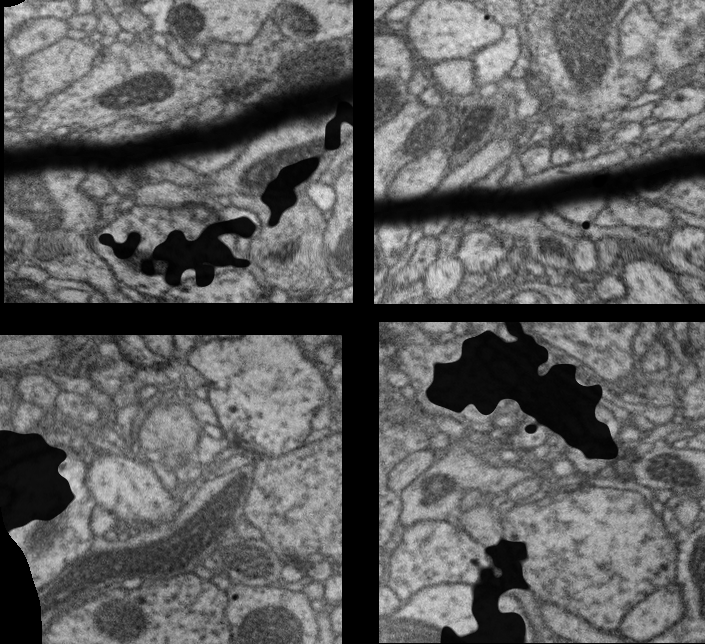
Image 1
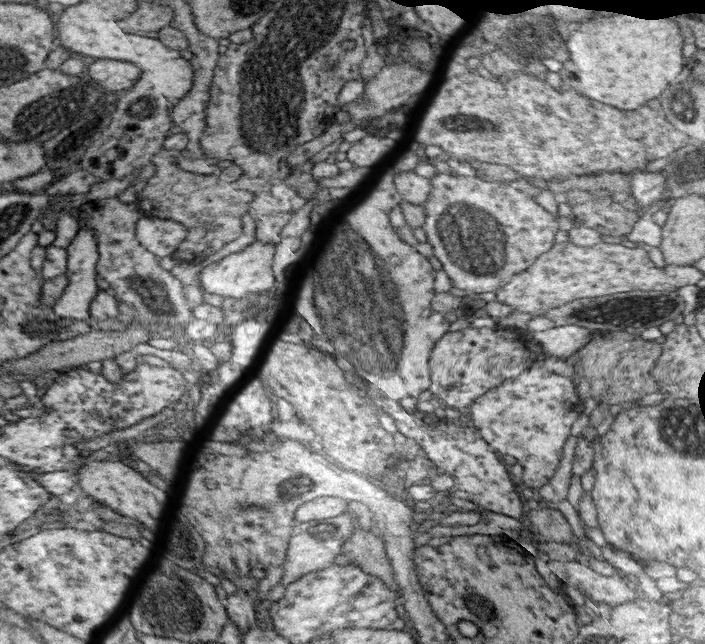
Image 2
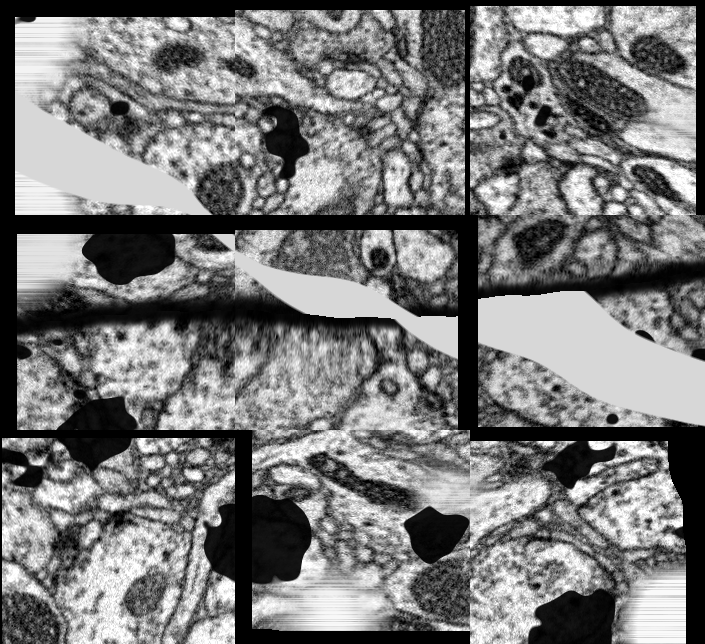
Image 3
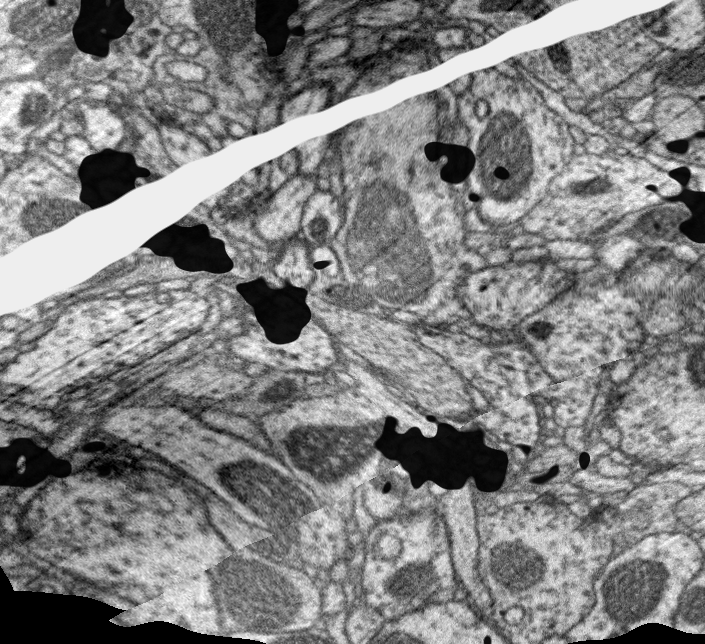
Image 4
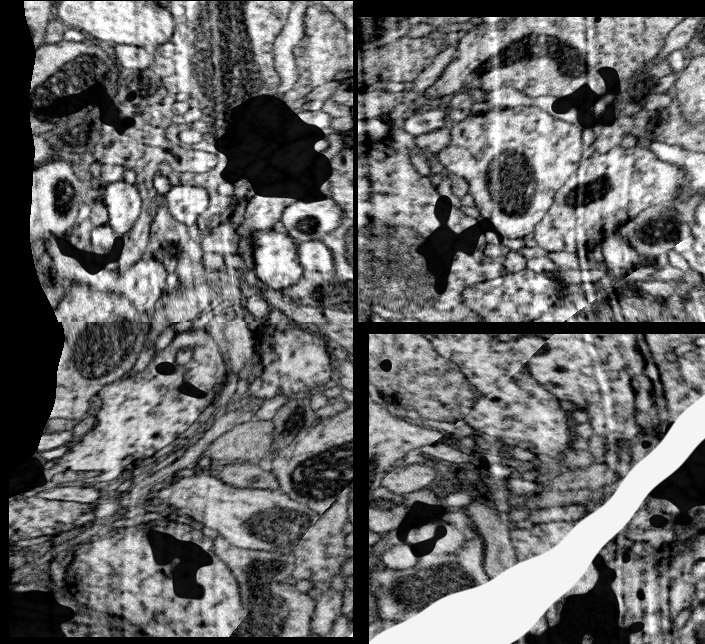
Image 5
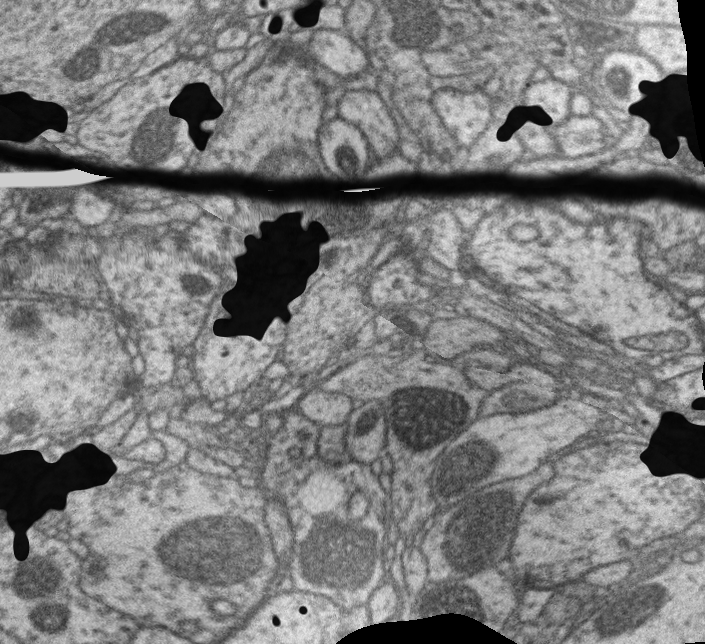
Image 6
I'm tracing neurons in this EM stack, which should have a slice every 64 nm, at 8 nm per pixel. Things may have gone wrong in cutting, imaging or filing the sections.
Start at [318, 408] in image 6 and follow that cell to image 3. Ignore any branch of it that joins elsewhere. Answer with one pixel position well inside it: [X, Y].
[289, 475]

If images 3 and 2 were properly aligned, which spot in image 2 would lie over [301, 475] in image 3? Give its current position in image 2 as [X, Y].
[318, 505]

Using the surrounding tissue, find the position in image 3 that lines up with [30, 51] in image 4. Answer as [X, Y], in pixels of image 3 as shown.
[633, 127]

